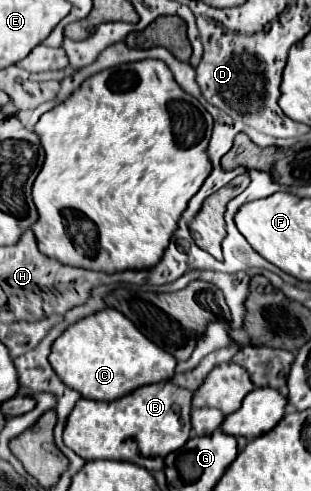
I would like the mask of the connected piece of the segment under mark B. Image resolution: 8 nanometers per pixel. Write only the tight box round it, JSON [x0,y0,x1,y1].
[64,382,192,472]

